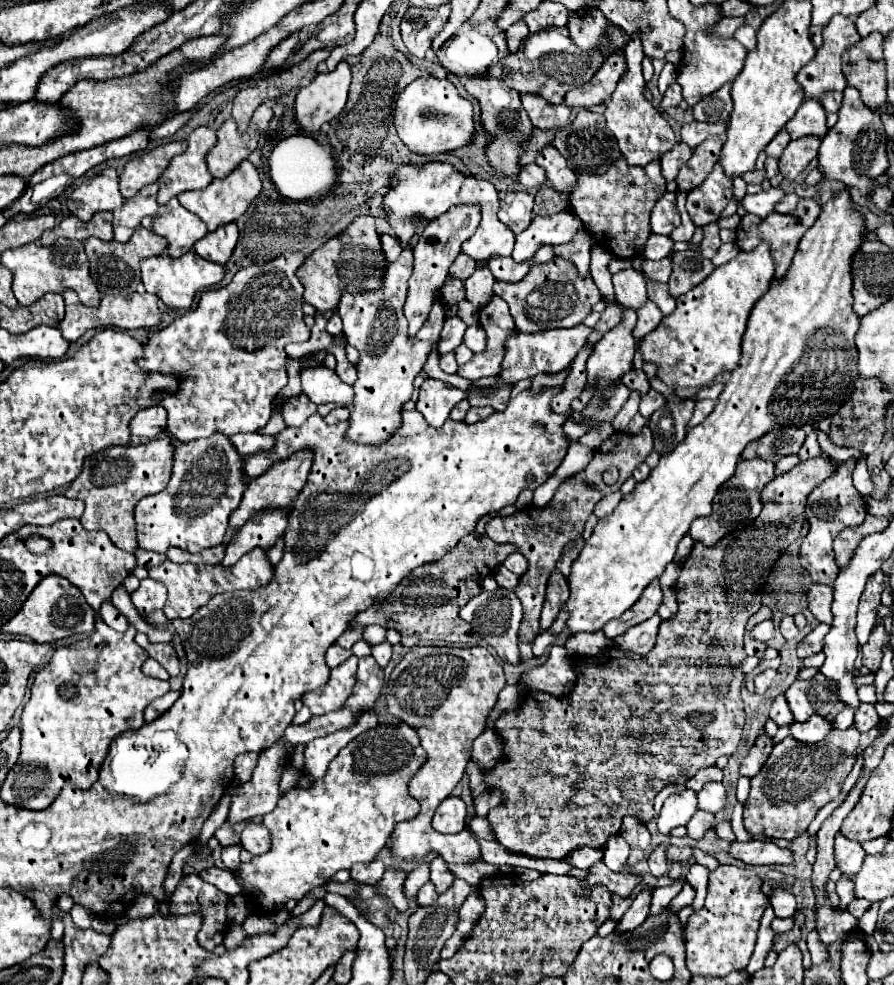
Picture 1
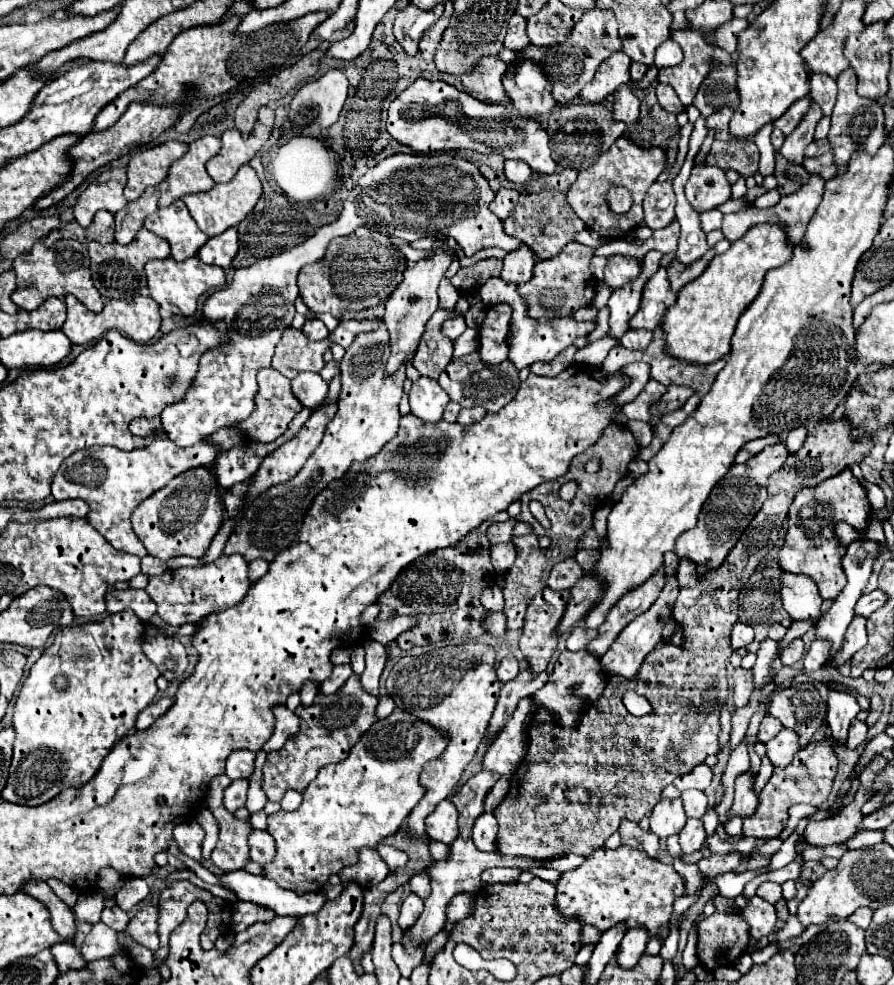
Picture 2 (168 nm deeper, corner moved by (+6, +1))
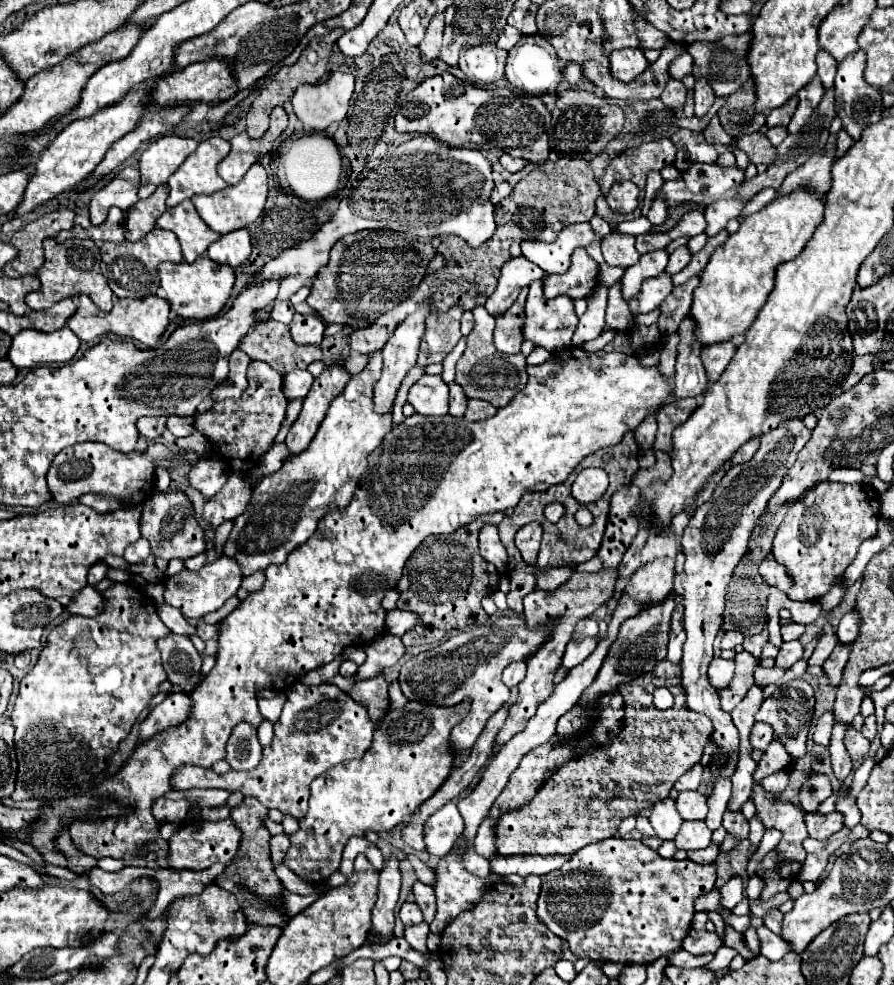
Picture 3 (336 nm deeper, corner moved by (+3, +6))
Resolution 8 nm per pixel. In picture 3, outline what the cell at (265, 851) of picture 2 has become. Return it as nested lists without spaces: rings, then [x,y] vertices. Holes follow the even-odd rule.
[[[282,833],[282,835],[274,835],[270,843],[272,843],[272,863],[280,865],[284,861],[288,847],[290,847],[290,839],[286,833]]]

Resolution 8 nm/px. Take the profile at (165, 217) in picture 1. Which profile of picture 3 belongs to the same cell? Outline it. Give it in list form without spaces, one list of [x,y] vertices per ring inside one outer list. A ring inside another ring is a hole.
[[[182,201],[176,207],[170,207],[164,211],[164,215],[156,223],[160,229],[174,231],[180,245],[184,261],[192,263],[200,255],[206,253],[210,243],[214,243],[220,233],[208,229],[208,225],[202,221],[202,217],[196,213],[192,201]]]

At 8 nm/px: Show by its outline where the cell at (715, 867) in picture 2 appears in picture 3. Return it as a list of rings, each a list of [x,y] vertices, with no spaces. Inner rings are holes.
[[[612,837],[580,849],[562,869],[542,877],[536,915],[556,937],[568,943],[576,957],[590,955],[596,961],[648,965],[682,947],[694,917],[694,899],[714,889],[714,873],[716,867],[712,863],[698,865],[688,859],[664,859],[642,841]]]

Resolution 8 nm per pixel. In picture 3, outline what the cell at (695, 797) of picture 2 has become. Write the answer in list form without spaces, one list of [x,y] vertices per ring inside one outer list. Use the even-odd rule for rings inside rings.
[[[682,791],[676,797],[676,809],[684,821],[702,821],[708,813],[706,797],[698,791]]]

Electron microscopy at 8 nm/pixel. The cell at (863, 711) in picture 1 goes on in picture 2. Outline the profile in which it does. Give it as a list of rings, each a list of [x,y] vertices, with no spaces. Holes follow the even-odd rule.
[[[855,720],[849,728],[849,736],[847,736],[847,746],[849,748],[857,748],[867,740],[867,724],[863,720]]]

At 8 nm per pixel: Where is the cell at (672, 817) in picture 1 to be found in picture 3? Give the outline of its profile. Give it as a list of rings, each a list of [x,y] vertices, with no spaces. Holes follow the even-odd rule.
[[[666,797],[652,807],[650,825],[654,827],[654,833],[658,839],[674,839],[676,837],[676,833],[682,825],[682,817],[676,811],[674,799]]]

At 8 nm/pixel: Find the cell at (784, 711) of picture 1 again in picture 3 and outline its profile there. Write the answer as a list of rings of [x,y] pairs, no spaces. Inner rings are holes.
[[[754,723],[752,731],[750,731],[750,745],[754,749],[766,751],[766,747],[770,745],[770,741],[772,741],[772,727],[764,725],[764,723]]]

